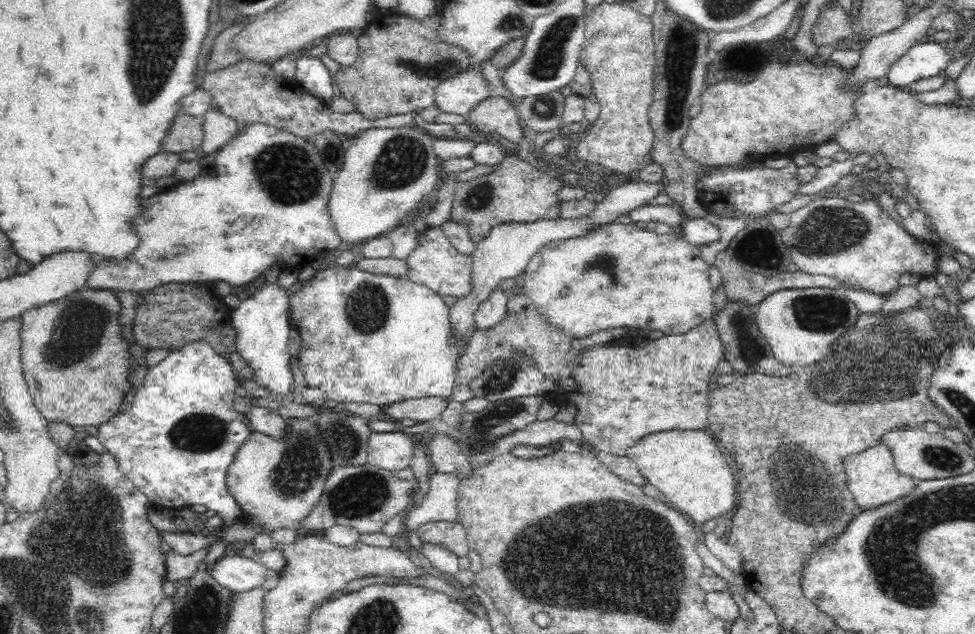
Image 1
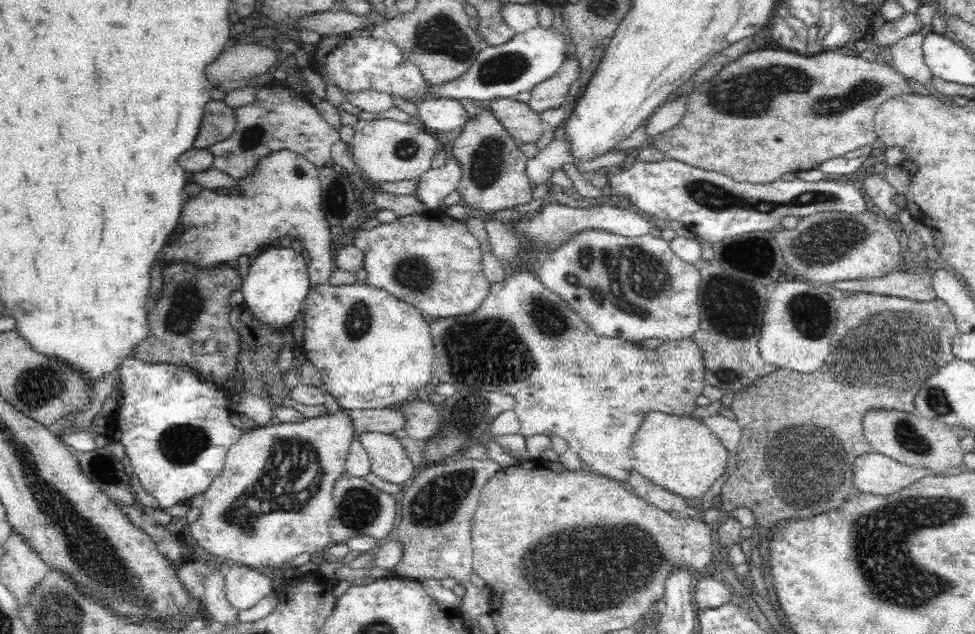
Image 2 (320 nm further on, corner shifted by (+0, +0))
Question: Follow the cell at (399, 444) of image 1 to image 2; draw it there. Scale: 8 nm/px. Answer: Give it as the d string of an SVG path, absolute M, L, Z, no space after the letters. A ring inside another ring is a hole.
M373 432L361 434L358 439L370 459L371 472L383 481L405 489L417 472L398 439Z

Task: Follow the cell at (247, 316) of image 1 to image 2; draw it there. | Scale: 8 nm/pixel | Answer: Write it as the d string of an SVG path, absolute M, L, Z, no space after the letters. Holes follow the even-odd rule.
M276 244L262 250L251 260L248 274L241 286L244 305L250 308L256 318L272 328L286 328L303 308L303 301L311 288L303 252L298 252L291 246Z

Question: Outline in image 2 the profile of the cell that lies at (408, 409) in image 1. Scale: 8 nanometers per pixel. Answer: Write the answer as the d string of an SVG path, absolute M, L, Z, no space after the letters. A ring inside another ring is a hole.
M393 407L368 410L348 410L345 414L353 419L353 437L358 438L367 432L389 434L400 430L405 425L405 415Z

